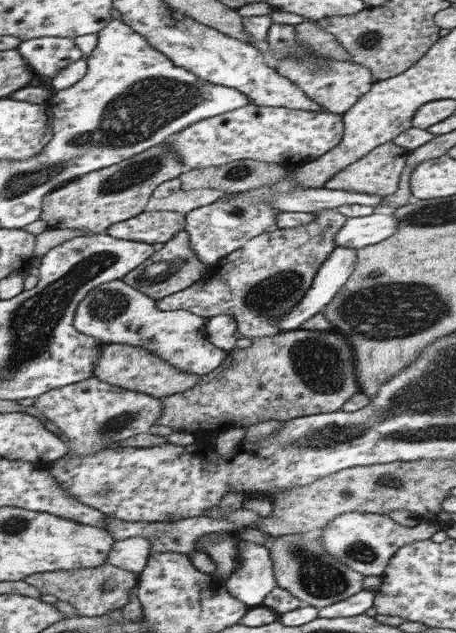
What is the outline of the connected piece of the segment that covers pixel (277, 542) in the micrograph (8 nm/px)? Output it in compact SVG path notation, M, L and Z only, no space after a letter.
M306 532L274 537L266 546L278 587L286 589L303 605L322 608L362 591L363 575L325 552L321 538L309 539Z

